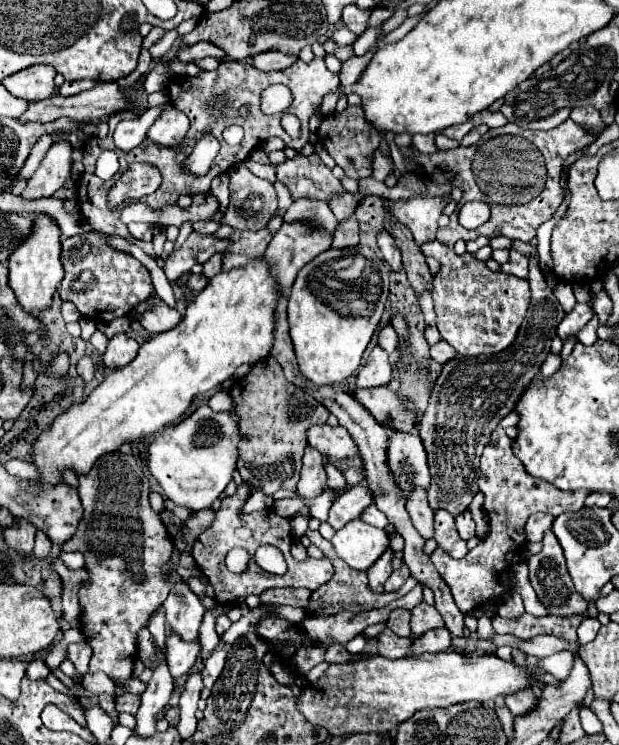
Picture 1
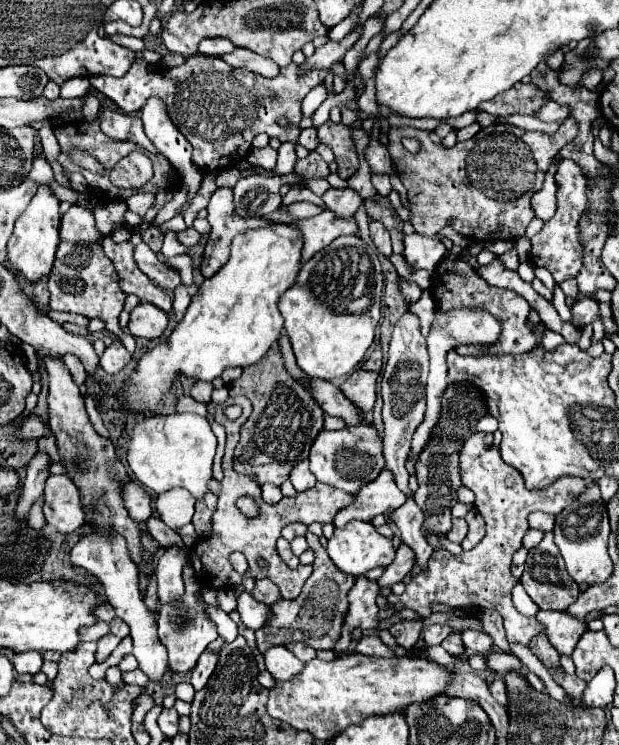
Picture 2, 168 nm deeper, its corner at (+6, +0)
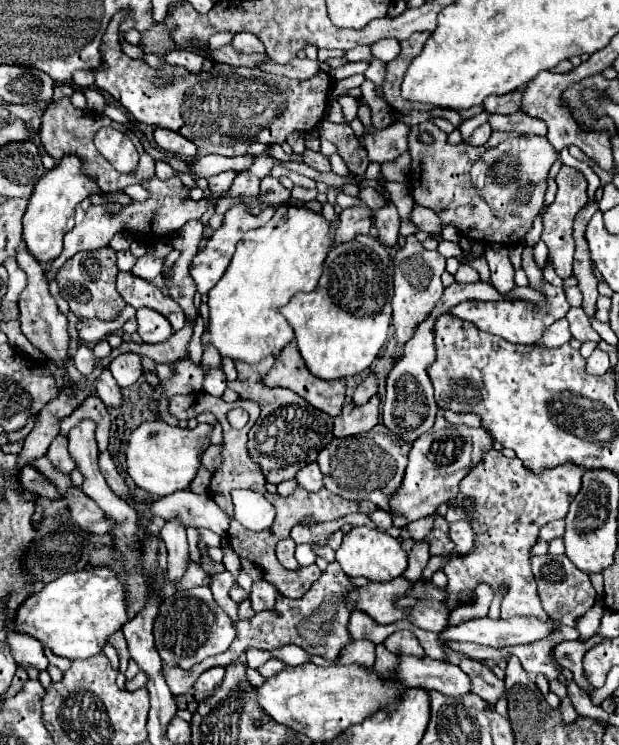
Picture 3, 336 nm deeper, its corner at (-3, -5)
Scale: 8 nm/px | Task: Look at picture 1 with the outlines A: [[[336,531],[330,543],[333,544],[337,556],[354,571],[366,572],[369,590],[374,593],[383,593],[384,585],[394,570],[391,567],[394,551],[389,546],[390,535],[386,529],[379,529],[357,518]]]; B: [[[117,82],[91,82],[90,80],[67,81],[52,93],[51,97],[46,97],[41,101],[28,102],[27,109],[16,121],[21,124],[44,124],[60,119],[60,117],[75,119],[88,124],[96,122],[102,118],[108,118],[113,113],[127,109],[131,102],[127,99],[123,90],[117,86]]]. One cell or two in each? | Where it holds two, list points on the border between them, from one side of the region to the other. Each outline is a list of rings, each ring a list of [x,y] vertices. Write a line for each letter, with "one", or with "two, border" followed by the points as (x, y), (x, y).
A: two, border (389, 548), (377, 560), (366, 572)
B: two, border (94, 82), (93, 86), (87, 90), (72, 95), (63, 95), (56, 91)

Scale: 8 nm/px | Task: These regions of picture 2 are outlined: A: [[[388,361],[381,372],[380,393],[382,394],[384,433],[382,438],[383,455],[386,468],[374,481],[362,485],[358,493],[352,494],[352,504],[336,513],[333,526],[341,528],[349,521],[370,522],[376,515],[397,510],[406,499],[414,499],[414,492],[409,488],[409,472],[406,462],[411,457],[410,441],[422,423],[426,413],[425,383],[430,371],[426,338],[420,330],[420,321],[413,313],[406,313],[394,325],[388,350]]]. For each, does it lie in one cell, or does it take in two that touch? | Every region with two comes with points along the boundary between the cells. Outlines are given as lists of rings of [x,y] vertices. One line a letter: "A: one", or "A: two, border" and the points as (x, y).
A: two, border (386, 467), (391, 473), (396, 486), (406, 498)

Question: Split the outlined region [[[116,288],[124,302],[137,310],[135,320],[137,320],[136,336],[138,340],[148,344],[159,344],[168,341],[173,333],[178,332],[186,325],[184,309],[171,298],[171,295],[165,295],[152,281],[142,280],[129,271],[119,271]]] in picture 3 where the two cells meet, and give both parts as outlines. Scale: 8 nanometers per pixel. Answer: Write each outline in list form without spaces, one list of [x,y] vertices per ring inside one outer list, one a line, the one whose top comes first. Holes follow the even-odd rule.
[[[119,271],[116,288],[127,305],[136,310],[152,309],[166,317],[173,333],[186,325],[184,309],[171,298],[171,295],[165,295],[152,281],[142,280],[129,271]]]
[[[138,309],[135,315],[137,320],[138,340],[148,344],[159,344],[168,341],[173,336],[172,326],[166,317],[152,309]]]

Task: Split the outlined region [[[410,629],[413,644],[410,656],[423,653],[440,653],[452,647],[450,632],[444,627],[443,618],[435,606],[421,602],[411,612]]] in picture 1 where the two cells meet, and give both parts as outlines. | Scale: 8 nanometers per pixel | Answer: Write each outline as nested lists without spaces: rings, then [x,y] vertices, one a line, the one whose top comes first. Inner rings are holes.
[[[421,602],[411,612],[410,629],[412,638],[422,637],[427,631],[444,626],[443,618],[435,606]]]
[[[444,626],[427,631],[422,637],[412,638],[410,656],[449,651],[452,647],[450,639],[450,632]]]

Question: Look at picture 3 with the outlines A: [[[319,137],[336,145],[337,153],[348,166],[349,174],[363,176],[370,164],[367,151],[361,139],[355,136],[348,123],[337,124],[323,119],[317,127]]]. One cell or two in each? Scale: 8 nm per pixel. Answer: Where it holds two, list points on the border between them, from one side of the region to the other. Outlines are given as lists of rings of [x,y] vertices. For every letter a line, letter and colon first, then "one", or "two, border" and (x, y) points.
A: one

